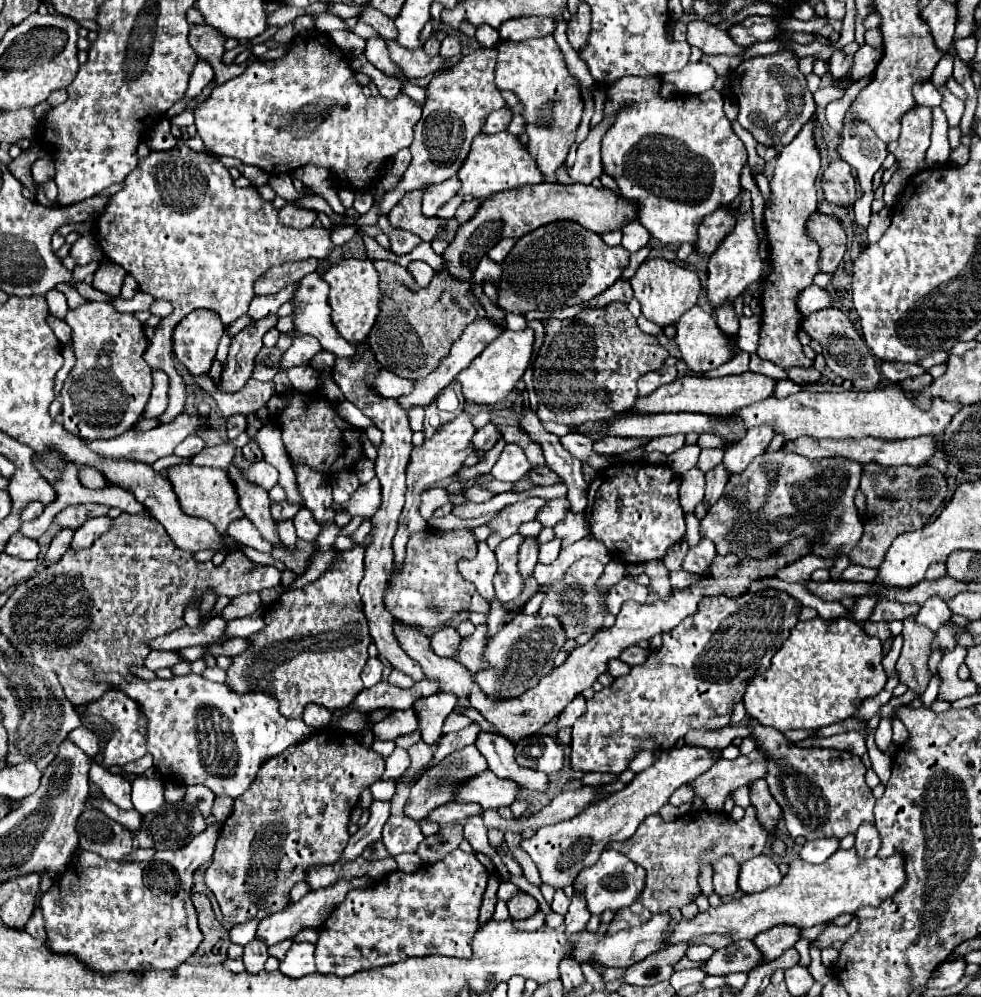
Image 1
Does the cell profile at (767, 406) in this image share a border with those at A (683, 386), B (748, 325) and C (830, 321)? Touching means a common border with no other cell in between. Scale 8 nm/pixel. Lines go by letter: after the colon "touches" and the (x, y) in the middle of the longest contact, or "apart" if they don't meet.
A: touches (750, 405)
B: apart
C: touches (865, 390)

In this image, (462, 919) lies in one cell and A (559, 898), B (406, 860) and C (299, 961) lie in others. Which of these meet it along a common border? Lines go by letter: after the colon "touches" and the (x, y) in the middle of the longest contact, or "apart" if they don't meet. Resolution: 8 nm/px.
A: apart
B: touches (409, 872)
C: touches (314, 958)

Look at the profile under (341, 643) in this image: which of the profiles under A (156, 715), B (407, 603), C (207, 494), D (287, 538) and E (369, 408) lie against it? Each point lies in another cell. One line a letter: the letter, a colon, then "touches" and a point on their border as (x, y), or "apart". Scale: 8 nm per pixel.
A: touches (266, 694)
B: apart
C: apart
D: apart
E: touches (361, 598)

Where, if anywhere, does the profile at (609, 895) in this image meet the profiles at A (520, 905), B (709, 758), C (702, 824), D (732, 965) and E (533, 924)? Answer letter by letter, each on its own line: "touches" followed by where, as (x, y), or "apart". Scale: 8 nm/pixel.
A: apart
B: touches (588, 865)
C: touches (640, 866)
D: apart
E: apart

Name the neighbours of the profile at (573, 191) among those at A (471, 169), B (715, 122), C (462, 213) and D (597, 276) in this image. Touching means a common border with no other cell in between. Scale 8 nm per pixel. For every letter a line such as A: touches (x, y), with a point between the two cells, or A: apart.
A: touches (511, 189)
B: touches (631, 202)
C: touches (473, 214)
D: touches (560, 220)

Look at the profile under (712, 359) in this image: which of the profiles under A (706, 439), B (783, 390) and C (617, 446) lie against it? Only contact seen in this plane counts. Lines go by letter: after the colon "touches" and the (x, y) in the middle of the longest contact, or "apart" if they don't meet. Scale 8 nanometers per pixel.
A: apart
B: apart
C: apart

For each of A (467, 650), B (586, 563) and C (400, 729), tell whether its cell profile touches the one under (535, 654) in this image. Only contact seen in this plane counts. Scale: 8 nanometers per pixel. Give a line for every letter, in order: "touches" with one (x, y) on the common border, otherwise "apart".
A: touches (483, 659)
B: touches (558, 620)
C: apart

